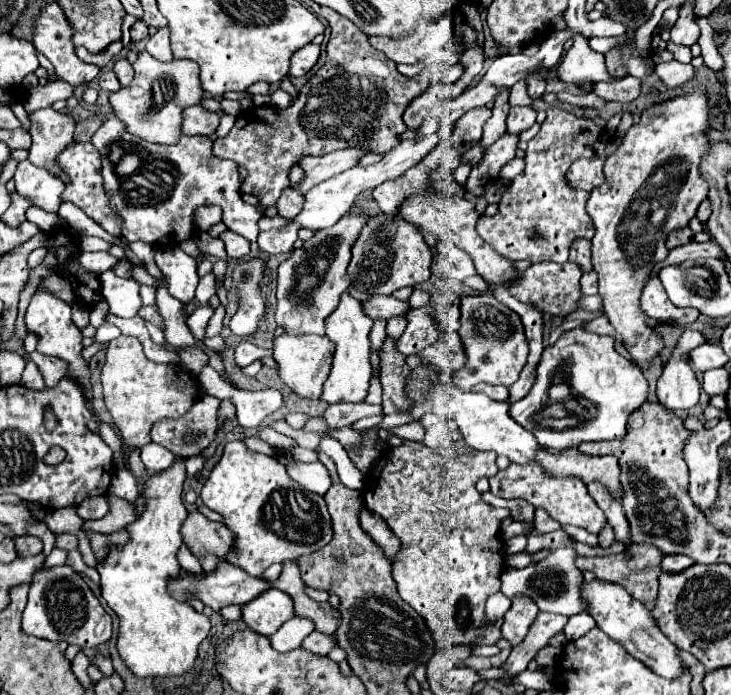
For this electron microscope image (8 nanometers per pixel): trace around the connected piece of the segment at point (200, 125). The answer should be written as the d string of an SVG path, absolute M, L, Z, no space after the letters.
M190 105L182 113L184 135L212 135L220 123L220 115L204 109L202 105Z

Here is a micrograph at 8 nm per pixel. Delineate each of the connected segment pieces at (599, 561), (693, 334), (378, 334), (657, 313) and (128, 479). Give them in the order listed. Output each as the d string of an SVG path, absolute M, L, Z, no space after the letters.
M632 545L630 549L619 554L613 554L603 557L583 557L578 555L575 560L578 569L590 569L596 579L602 581L612 581L622 585L636 601L640 603L650 603L656 599L656 591L658 591L658 575L660 575L660 559L662 553L656 547L648 547L648 545Z
M686 329L678 339L672 359L664 365L664 373L660 375L658 387L656 387L658 401L666 409L680 411L680 409L690 409L698 403L700 385L696 381L694 371L686 363L686 359L688 359L688 351L702 343L704 343L702 333L694 329Z
M381 319L374 320L373 327L370 332L370 342L371 349L375 350L378 354L386 338L386 329L387 322Z
M650 277L646 281L640 303L642 303L642 309L648 317L664 321L664 323L666 321L676 321L678 327L690 325L700 315L694 307L692 309L688 309L688 307L682 309L682 307L676 307L674 303L668 303L668 295L666 295L658 277Z
M122 467L122 469L118 469L118 471L114 473L108 493L118 495L118 497L122 497L122 499L126 499L126 501L130 501L130 503L134 503L134 501L138 499L138 495L140 495L140 493L138 493L136 479L132 477L132 473L130 473L126 467Z

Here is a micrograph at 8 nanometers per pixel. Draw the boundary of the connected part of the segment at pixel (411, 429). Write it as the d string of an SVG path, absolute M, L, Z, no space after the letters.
M414 421L409 424L390 428L389 432L396 433L403 440L411 440L422 442L425 436L425 429L419 421Z

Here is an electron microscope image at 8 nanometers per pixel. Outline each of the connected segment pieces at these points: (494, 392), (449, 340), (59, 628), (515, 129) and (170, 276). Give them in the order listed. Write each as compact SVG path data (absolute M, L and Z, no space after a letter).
M480 383L480 385L472 387L472 391L486 393L490 399L496 399L496 401L506 401L508 399L508 389L504 385L486 385L486 383Z
M450 333L446 337L442 337L434 345L422 349L418 355L420 355L420 359L424 363L430 363L430 365L438 367L440 373L456 371L466 361L464 349L462 349L462 341L460 341L460 337L456 333Z
M54 567L54 569L40 569L30 583L28 605L22 617L22 629L28 635L50 639L50 641L66 641L72 645L98 647L106 643L112 635L112 619L94 597L90 587L72 567Z
M512 107L508 113L508 135L520 135L536 123L536 111L532 107Z
M178 245L176 247L158 247L156 249L156 265L162 275L168 279L168 291L184 305L194 299L194 291L198 285L196 263L190 255L186 255Z

